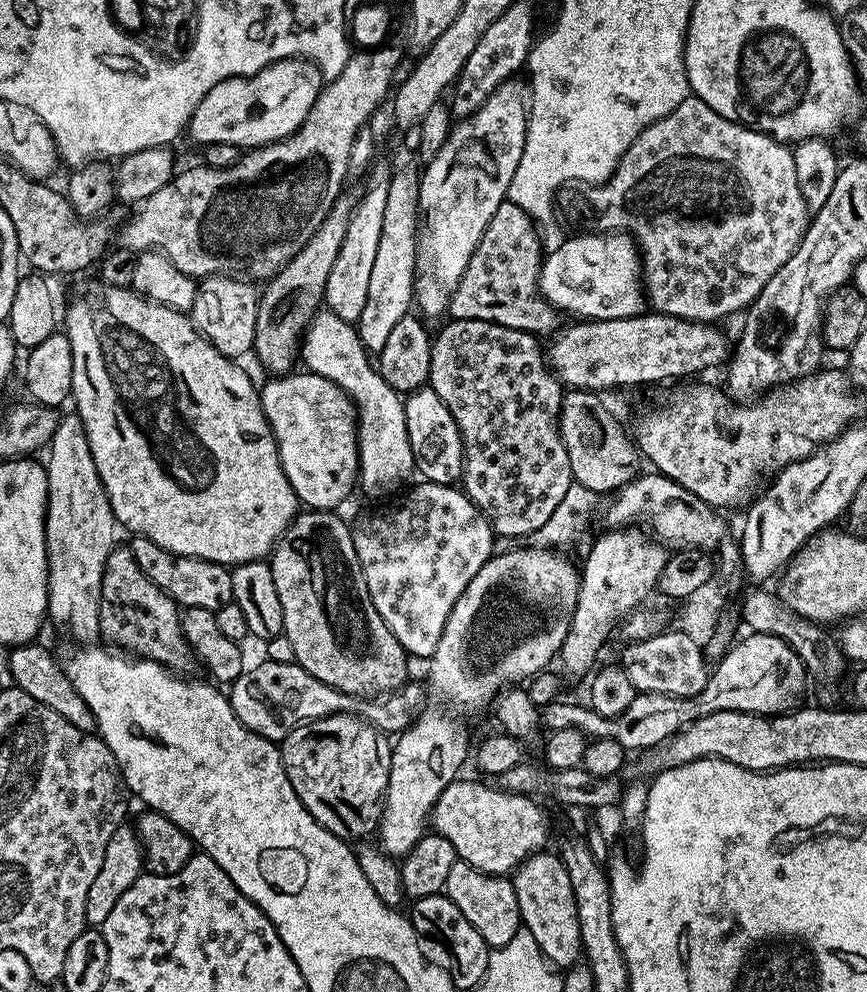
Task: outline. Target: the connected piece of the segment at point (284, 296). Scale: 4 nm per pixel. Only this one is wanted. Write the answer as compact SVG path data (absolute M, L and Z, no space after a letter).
M348 192L343 193L307 245L286 267L281 268L267 281L261 291L253 353L262 365L272 372L270 374L285 375L295 367L295 360L297 363L303 332L323 303L326 278L329 277L330 269L334 266L334 260L346 236L346 226L352 217L355 201L354 196L351 197Z

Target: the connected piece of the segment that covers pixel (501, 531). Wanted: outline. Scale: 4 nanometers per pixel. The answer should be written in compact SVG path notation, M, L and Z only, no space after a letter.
M449 319L447 321L448 325L445 326L444 329L441 330L440 333L435 333L433 342L432 342L432 357L430 358L430 374L428 375L428 384L434 390L434 394L438 394L438 398L442 398L442 402L447 406L450 410L450 414L454 418L454 422L458 426L458 430L460 431L460 437L462 438L462 442L464 443L464 475L462 477L462 491L464 491L470 499L478 506L478 510L482 513L485 518L490 522L490 526L492 527L493 533L497 537L499 536L522 536L527 535L528 533L538 530L540 526L545 525L547 521L549 521L550 514L554 513L554 510L557 509L558 504L562 500L562 498L566 495L566 490L570 489L570 486L573 482L572 471L570 470L570 458L566 454L566 446L562 442L562 438L560 437L560 426L558 423L558 413L560 410L560 403L564 401L565 389L562 387L560 379L556 376L555 372L552 371L547 359L545 349L540 348L540 344L535 335L531 332L525 332L523 327L517 326L515 328L511 328L510 326L498 326L494 322L486 322L485 320L453 320Z

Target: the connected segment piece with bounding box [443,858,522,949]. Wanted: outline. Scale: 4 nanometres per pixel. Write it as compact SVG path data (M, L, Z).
M458 858L446 877L443 895L448 896L450 902L454 902L454 906L458 906L458 910L462 910L466 922L470 922L470 926L474 926L474 930L478 930L478 934L482 934L489 949L506 946L506 942L510 942L510 938L514 938L514 934L518 934L518 930L522 927L518 910L518 894L514 894L514 886L507 875L491 876L489 872L478 870L467 864L465 860Z

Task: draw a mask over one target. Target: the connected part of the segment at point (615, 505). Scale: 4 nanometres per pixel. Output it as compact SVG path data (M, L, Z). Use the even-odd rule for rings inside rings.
M655 470L649 473L649 476L635 476L628 484L621 485L611 497L613 500L608 508L609 525L647 526L654 533L655 539L665 546L675 546L677 549L699 548L705 553L714 553L718 561L719 575L725 581L741 578L740 545L735 539L728 537L728 528L720 517L723 515L702 502L702 498L690 494L690 490L686 490L678 482L660 475Z

